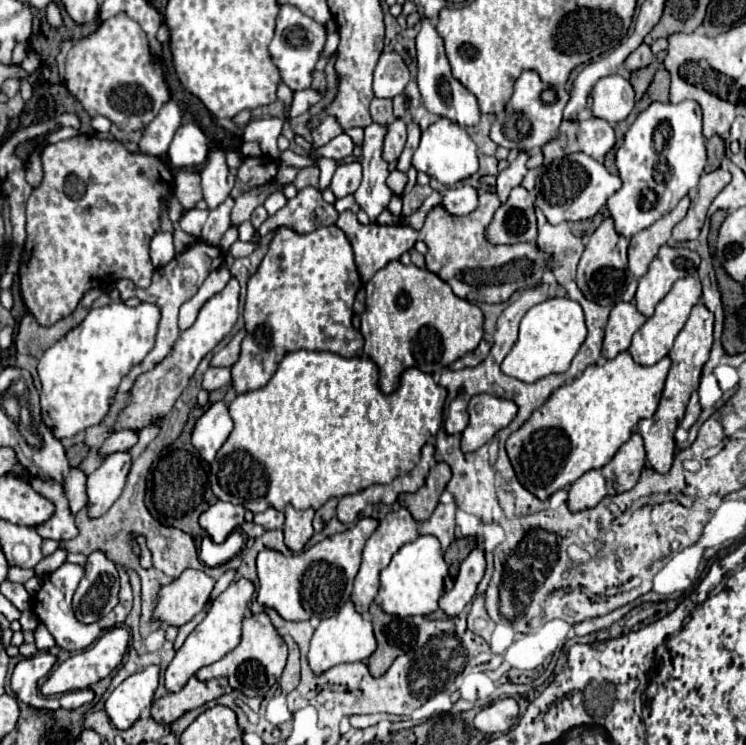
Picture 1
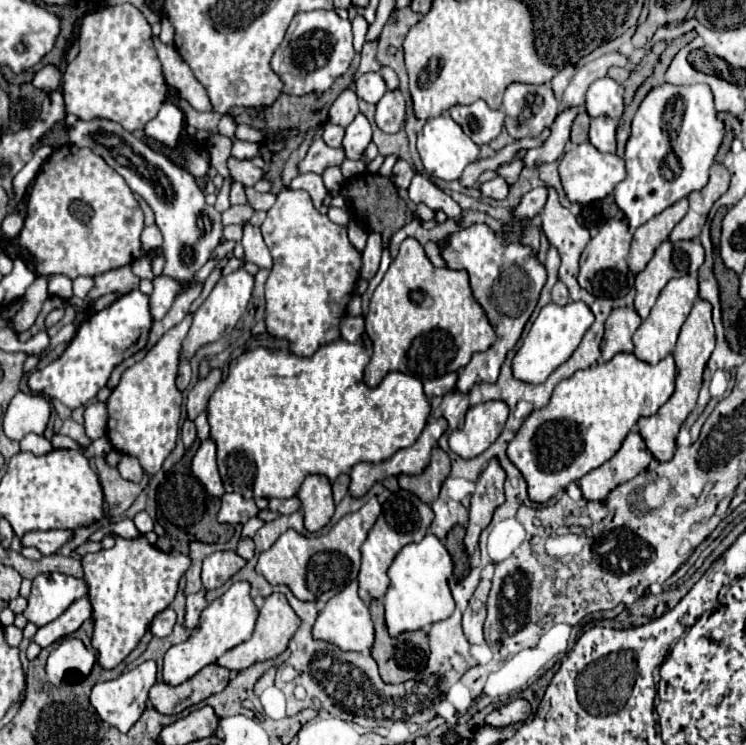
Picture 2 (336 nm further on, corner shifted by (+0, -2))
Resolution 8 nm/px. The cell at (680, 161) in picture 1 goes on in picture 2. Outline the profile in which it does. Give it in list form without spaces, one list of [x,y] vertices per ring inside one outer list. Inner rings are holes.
[[[663,83],[653,87],[647,97],[641,101],[633,125],[631,137],[625,149],[625,163],[627,163],[627,177],[615,187],[615,201],[619,209],[627,215],[629,227],[637,229],[651,217],[659,215],[663,209],[671,207],[679,199],[687,197],[691,191],[699,191],[707,185],[709,167],[715,161],[719,145],[723,141],[725,129],[723,121],[719,121],[717,111],[713,107],[713,93],[709,85],[671,85]]]

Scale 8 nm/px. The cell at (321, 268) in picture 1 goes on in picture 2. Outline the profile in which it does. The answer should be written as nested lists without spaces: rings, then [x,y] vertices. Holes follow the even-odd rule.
[[[285,189],[277,195],[275,205],[267,211],[267,219],[261,225],[263,239],[273,255],[273,269],[265,283],[265,299],[267,299],[267,331],[273,337],[287,339],[291,345],[289,349],[295,355],[309,357],[321,345],[331,343],[341,337],[339,333],[339,319],[345,315],[345,305],[349,303],[355,283],[359,279],[361,269],[361,255],[349,243],[347,229],[335,225],[327,215],[319,213],[307,191],[293,191]]]

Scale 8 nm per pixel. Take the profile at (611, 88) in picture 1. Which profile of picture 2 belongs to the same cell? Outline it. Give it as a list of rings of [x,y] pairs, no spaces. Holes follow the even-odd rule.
[[[611,77],[595,79],[587,91],[587,113],[619,119],[623,115],[623,87]]]

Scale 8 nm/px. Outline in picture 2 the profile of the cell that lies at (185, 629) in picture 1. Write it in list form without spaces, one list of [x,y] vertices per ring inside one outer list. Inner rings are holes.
[[[257,516],[251,518],[246,524],[243,525],[242,538],[253,538],[259,528],[264,525],[264,521],[259,519]]]

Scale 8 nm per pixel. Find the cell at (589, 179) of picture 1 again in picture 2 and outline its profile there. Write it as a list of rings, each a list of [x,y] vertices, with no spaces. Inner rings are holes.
[[[585,141],[581,145],[575,145],[575,149],[567,151],[561,157],[559,175],[561,175],[561,183],[565,187],[569,201],[591,203],[591,201],[603,199],[609,193],[613,193],[615,185],[625,179],[625,161],[621,157],[617,157],[615,153],[601,153],[589,141]]]

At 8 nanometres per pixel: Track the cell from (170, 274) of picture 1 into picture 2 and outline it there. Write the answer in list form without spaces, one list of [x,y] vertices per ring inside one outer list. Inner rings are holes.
[[[197,283],[193,289],[181,293],[181,295],[175,299],[175,303],[173,303],[171,309],[169,309],[169,313],[167,313],[161,321],[155,321],[155,323],[153,323],[153,333],[149,333],[149,343],[147,343],[147,347],[153,347],[165,331],[169,331],[173,325],[177,325],[177,323],[183,321],[183,317],[187,315],[191,303],[201,295],[201,289],[203,289],[203,283]]]

